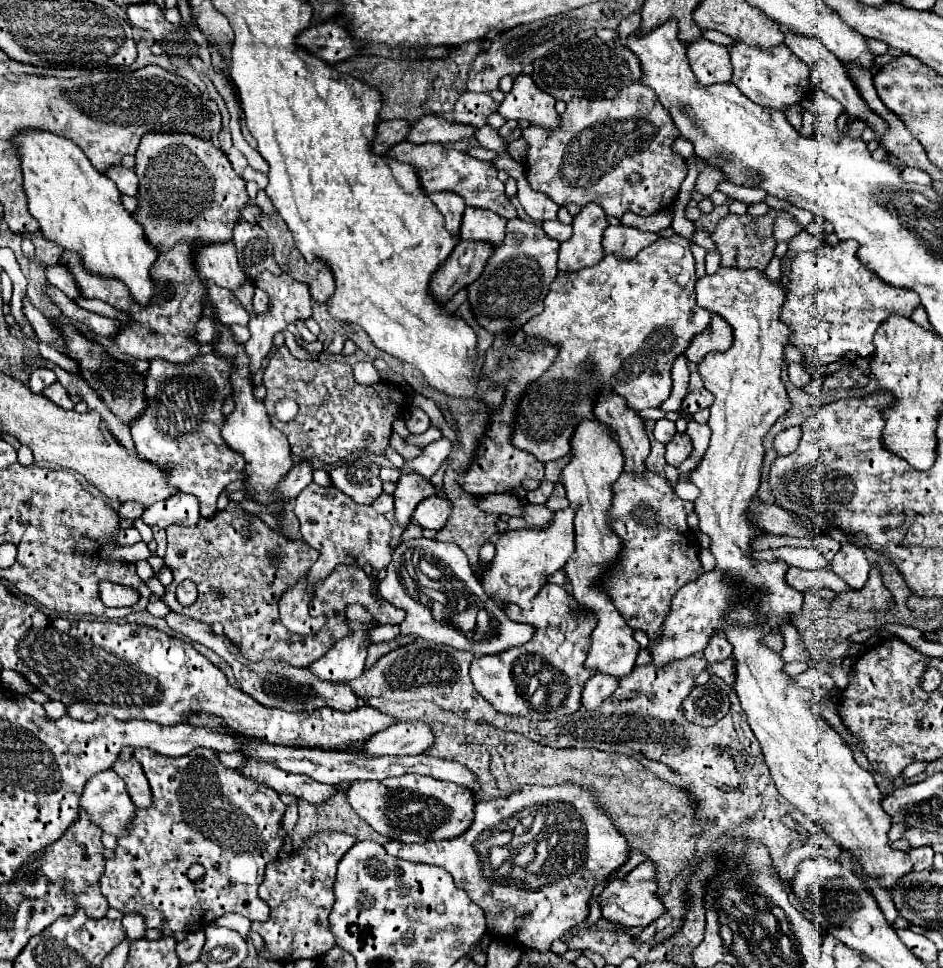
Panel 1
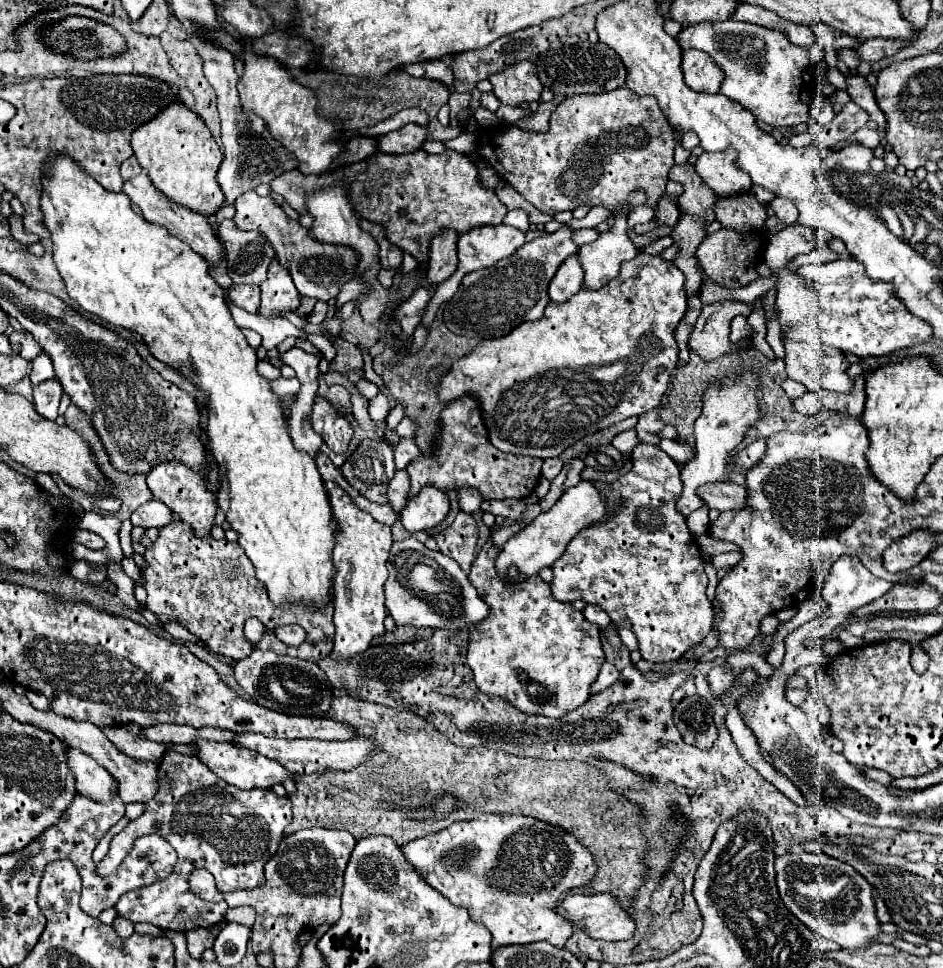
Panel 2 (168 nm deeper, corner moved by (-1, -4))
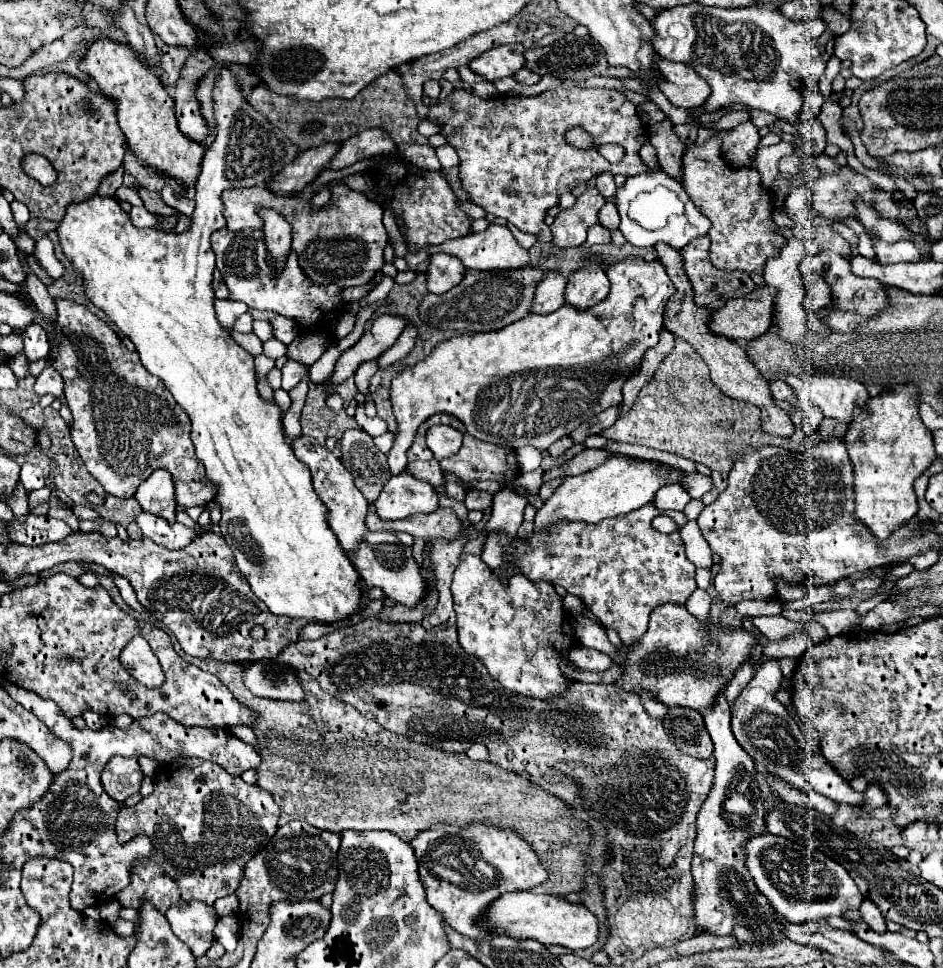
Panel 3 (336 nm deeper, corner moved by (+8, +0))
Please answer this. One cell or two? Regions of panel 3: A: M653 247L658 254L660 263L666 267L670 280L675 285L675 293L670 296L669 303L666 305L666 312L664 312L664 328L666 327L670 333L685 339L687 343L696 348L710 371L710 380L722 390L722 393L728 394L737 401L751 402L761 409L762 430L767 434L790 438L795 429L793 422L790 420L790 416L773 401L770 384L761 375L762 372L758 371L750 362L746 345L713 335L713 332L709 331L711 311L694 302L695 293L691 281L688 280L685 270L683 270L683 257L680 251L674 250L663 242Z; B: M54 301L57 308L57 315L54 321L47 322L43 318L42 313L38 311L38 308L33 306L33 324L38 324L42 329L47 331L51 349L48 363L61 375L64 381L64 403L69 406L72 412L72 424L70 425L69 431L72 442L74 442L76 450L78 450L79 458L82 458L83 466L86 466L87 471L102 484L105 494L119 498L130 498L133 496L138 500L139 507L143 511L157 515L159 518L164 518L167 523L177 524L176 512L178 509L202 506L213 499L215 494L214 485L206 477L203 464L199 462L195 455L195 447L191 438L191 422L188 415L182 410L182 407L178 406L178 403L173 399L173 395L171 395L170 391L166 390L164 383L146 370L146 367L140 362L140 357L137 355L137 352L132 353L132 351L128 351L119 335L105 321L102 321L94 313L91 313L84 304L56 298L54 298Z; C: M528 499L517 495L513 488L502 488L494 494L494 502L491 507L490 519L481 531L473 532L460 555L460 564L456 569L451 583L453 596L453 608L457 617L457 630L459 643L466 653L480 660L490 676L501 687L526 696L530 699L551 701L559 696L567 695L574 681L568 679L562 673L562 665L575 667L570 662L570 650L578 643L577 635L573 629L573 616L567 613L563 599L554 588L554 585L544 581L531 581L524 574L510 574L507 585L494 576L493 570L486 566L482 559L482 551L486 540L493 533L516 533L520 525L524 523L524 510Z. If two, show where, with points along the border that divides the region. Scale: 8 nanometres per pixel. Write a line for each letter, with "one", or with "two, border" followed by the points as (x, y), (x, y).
A: one
B: two, border (133, 496), (137, 487), (154, 470), (163, 467), (171, 474), (174, 502), (178, 508)
C: one

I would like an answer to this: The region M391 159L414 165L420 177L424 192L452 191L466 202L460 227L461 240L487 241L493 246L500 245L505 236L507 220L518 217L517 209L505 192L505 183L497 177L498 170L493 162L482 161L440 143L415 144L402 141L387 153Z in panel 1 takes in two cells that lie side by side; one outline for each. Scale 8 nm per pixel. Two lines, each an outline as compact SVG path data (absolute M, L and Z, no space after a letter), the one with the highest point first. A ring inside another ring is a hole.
M402 141L394 145L387 153L391 159L414 165L420 177L424 192L452 191L464 199L467 207L477 207L494 211L500 217L513 220L518 217L517 209L505 192L505 183L497 177L498 170L493 162L482 161L468 155L467 152L457 151L440 143L415 144Z
M467 207L460 227L461 240L487 241L493 246L500 245L505 236L507 219L477 207Z

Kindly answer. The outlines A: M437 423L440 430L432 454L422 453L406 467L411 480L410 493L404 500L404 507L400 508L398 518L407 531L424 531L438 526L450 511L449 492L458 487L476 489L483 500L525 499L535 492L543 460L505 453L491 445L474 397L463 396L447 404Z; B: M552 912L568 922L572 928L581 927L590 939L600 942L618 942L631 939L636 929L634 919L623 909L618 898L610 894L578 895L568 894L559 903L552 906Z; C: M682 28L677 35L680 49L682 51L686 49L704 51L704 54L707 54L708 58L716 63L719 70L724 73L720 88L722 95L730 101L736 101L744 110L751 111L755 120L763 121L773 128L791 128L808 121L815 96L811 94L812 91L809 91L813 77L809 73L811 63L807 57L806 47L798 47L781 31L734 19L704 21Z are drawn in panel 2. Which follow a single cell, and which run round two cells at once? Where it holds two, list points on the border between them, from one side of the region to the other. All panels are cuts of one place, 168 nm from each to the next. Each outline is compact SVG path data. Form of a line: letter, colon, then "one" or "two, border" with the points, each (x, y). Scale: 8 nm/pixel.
A: two, border (449, 491), (426, 483), (408, 496)
B: one
C: one

